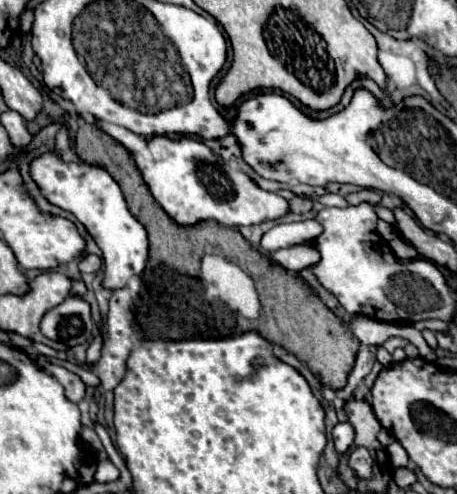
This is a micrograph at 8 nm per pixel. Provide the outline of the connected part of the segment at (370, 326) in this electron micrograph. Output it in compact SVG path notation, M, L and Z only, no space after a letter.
M356 317L350 323L352 333L360 339L364 345L378 345L378 361L388 367L394 359L392 355L382 347L382 343L390 337L404 337L410 343L414 343L420 349L420 355L428 361L436 361L436 351L424 341L422 333L414 329L412 325L396 325L396 323L386 323L386 321L376 321L376 319L366 319L366 317Z

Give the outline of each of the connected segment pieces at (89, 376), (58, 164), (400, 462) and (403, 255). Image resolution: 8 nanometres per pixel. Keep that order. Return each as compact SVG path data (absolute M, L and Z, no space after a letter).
M47 357L47 359L56 365L60 365L68 369L69 371L76 373L76 375L78 375L82 379L86 386L98 387L100 385L99 378L96 375L94 375L93 372L82 368L82 366L75 365L69 361L59 360L57 358Z
M48 151L30 161L30 177L48 203L74 213L74 217L96 241L102 251L104 287L120 289L128 283L132 275L140 275L144 271L148 259L146 229L130 213L118 183L106 169L100 169L98 165L88 165L84 161L66 163L60 159L58 151Z
M398 441L388 445L388 455L390 455L392 467L408 467L408 455L406 455L406 451L402 449L402 445Z
M400 237L392 239L388 245L390 245L390 249L394 251L394 255L396 255L398 259L402 259L402 261L408 261L408 259L414 257L414 247L412 247L410 243L406 243L404 239L400 239Z

